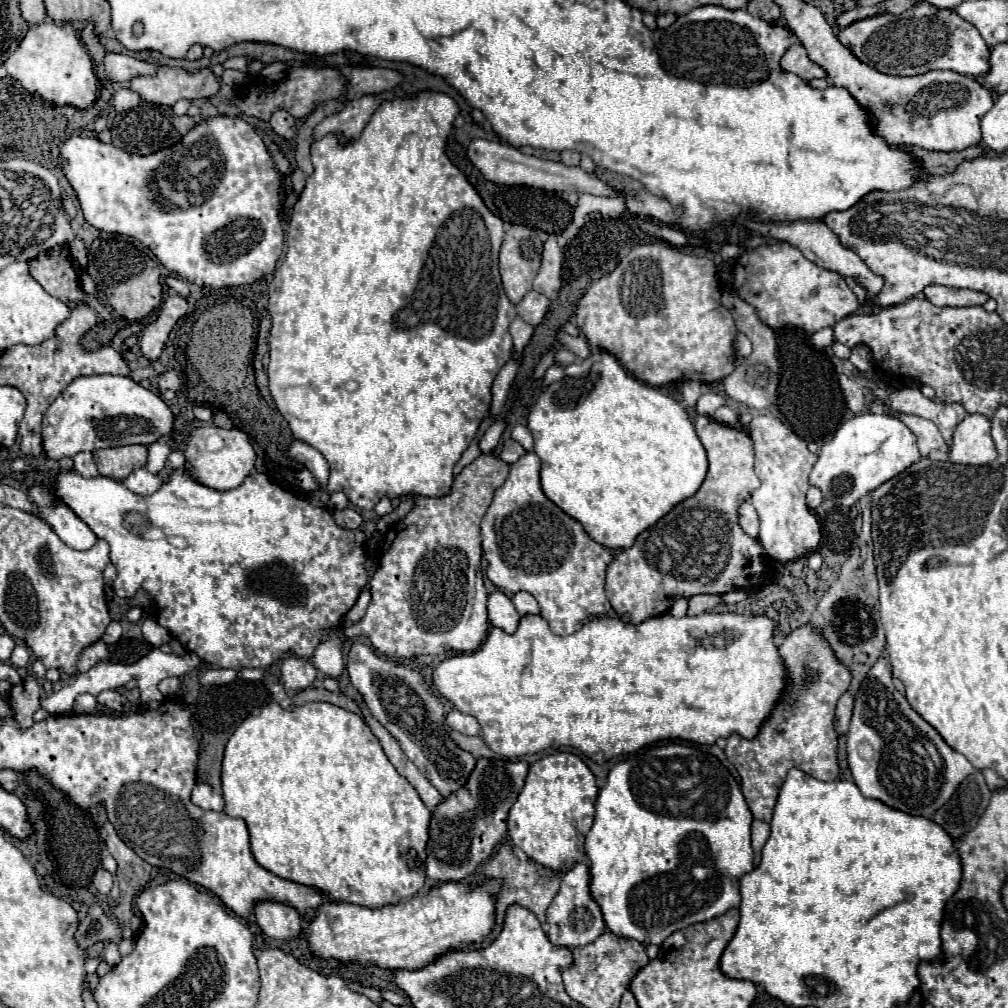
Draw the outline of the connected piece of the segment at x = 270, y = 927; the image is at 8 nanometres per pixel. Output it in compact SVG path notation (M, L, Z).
M260 902L256 904L254 914L262 932L274 940L296 940L302 936L302 918L292 906Z

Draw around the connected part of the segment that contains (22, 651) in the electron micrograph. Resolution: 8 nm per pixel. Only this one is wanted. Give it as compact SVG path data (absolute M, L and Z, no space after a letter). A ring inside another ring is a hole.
M16 646L14 648L14 652L12 652L12 658L10 658L10 662L14 664L14 666L18 666L18 668L24 668L26 664L28 664L28 648L26 646Z

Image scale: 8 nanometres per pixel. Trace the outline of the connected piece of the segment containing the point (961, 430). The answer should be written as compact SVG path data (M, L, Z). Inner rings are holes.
M966 414L956 426L950 446L950 460L956 464L982 466L996 460L998 452L990 436L990 418L984 414Z

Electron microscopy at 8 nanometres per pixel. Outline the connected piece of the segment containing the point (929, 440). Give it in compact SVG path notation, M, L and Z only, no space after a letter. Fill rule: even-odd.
M894 414L894 416L900 416L900 420L904 420L904 424L916 434L918 438L918 448L920 448L920 454L922 456L928 456L930 452L934 450L940 450L940 452L948 452L948 446L940 434L940 430L936 428L934 422L930 420L924 420L920 416L904 416L904 414Z

